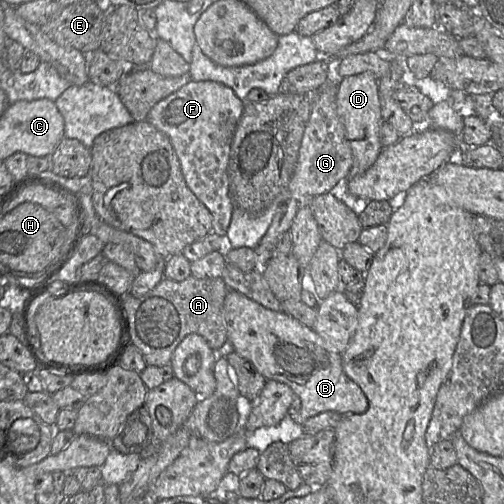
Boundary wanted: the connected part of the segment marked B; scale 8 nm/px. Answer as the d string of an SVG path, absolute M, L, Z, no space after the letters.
M231 289L226 294L226 297L224 299L223 309L224 309L224 315L226 320L227 338L228 338L228 341L232 343L234 347L234 351L244 359L248 360L254 366L254 368L261 375L263 375L267 380L277 380L287 384L293 390L293 392L300 398L301 400L300 412L298 413L298 415L291 416L291 418L294 421L297 421L300 424L303 424L308 418L315 416L324 411L334 411L342 415L363 414L364 412L367 411L369 407L369 402L367 400L367 397L365 396L361 388L354 381L352 381L343 371L341 354L331 349L331 347L323 340L323 338L319 336L312 328L301 323L296 318L286 314L284 311L271 310L261 305L260 303L252 300L246 295Z

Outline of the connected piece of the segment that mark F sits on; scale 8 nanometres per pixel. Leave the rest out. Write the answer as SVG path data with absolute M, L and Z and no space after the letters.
M191 80L156 103L145 120L170 139L188 188L211 213L212 231L219 236L226 235L234 211L229 197L227 167L231 143L245 103L224 84Z

